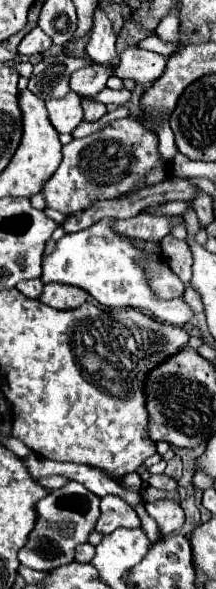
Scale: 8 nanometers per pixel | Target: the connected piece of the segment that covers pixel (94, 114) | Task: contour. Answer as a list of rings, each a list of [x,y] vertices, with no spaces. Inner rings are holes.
[[[89,97],[83,101],[83,109],[85,109],[85,121],[97,121],[107,113],[107,107],[103,103],[93,101]]]

